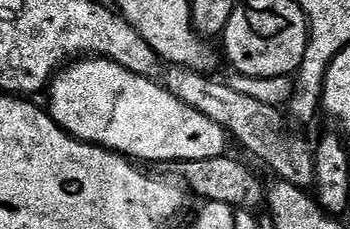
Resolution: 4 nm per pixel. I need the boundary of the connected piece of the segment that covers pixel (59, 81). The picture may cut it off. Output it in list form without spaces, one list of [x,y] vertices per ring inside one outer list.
[[[90,55],[66,64],[54,76],[47,89],[47,112],[77,140],[102,145],[138,162],[176,163],[226,156],[231,137],[224,127],[187,107],[164,84],[155,82],[153,77],[132,73],[106,57]]]

